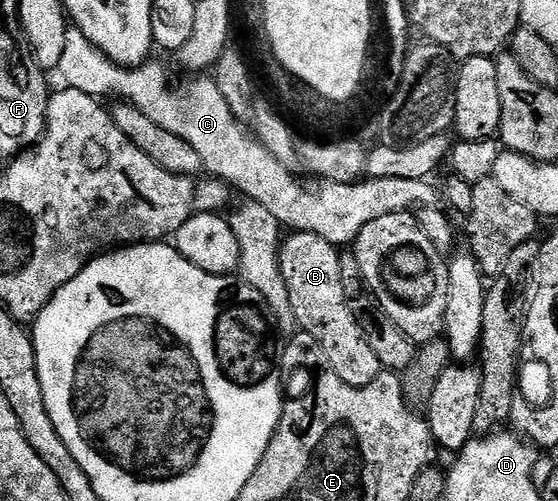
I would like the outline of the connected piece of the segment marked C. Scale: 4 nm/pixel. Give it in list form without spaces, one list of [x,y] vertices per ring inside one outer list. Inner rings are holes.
[[[75,28],[69,29],[66,36],[66,52],[62,52],[62,60],[58,67],[58,74],[64,77],[63,85],[70,90],[86,92],[86,96],[97,100],[112,97],[112,100],[129,102],[131,106],[136,107],[158,128],[166,128],[166,132],[174,132],[198,156],[202,156],[204,161],[204,170],[213,178],[219,178],[220,181],[228,183],[233,191],[241,190],[245,199],[253,202],[260,202],[280,222],[281,227],[287,228],[292,232],[301,234],[313,234],[322,236],[330,245],[337,248],[344,248],[344,245],[355,243],[358,232],[370,224],[370,220],[378,220],[378,216],[387,214],[403,214],[405,212],[415,211],[422,206],[433,205],[438,198],[438,190],[431,185],[428,180],[378,180],[377,178],[368,178],[352,184],[338,184],[337,182],[321,181],[319,184],[313,184],[311,181],[303,182],[300,178],[292,175],[293,171],[287,166],[283,166],[278,160],[274,160],[271,154],[261,142],[257,142],[255,137],[242,125],[242,122],[231,114],[231,110],[222,98],[222,93],[216,87],[213,79],[208,76],[196,76],[193,82],[188,82],[185,86],[180,86],[175,90],[172,82],[168,79],[168,70],[160,62],[149,60],[143,66],[126,67],[119,66],[114,60],[110,60],[103,54],[98,47],[90,44],[86,36]]]

